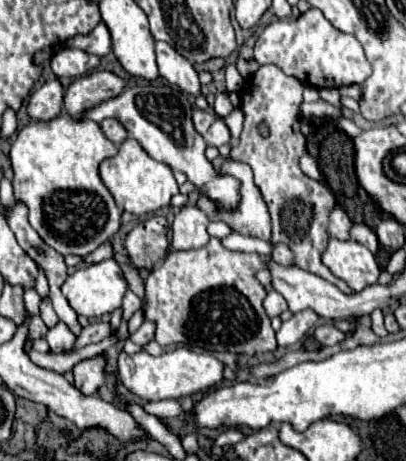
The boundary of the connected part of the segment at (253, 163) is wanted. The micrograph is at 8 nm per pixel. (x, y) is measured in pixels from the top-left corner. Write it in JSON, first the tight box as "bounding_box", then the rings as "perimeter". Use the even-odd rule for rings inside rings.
{"bounding_box":[230,65,352,295],"perimeter":[[[260,65],[258,71],[246,81],[246,85],[240,93],[242,111],[244,111],[244,129],[240,135],[240,145],[232,147],[232,151],[230,151],[230,159],[246,163],[254,171],[254,183],[258,185],[260,193],[262,193],[262,197],[270,209],[270,215],[272,215],[274,227],[272,227],[272,239],[270,241],[272,243],[286,243],[294,251],[294,263],[300,269],[306,269],[314,275],[320,275],[322,279],[334,283],[342,293],[348,295],[348,293],[352,293],[352,289],[342,279],[332,275],[332,271],[322,263],[322,251],[326,251],[326,243],[328,243],[328,233],[326,233],[328,217],[330,217],[330,211],[336,207],[336,199],[326,185],[320,185],[318,181],[304,175],[300,169],[300,163],[298,163],[306,151],[306,139],[300,131],[302,91],[304,91],[304,85],[300,79],[294,79],[294,75],[286,75],[280,67],[274,67],[274,65]],[[262,123],[270,129],[268,137],[262,137],[258,131],[258,125],[262,125]]]}

